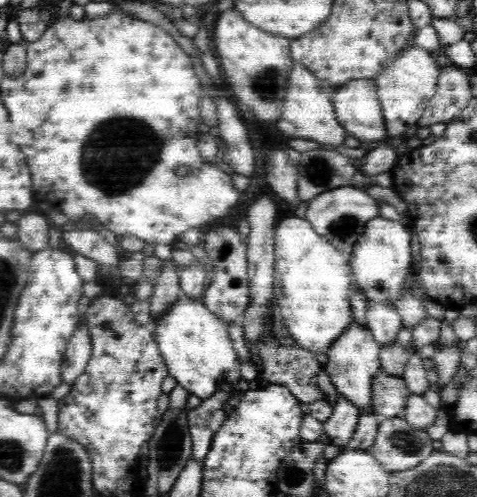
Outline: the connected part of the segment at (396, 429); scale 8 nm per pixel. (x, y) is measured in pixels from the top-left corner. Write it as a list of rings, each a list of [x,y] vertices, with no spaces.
[[[396,416],[381,419],[375,441],[370,448],[367,448],[367,451],[389,473],[392,473],[417,467],[434,450],[432,442],[433,440],[426,432],[426,429],[414,428],[407,420],[404,420],[401,416]]]

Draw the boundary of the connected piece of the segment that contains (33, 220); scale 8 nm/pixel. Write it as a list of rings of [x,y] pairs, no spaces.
[[[24,214],[17,220],[16,239],[29,251],[39,251],[48,246],[48,230],[52,227],[46,214]]]

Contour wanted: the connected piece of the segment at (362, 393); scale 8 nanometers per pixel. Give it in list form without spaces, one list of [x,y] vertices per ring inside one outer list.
[[[354,322],[325,352],[328,360],[323,367],[337,388],[338,394],[354,403],[360,412],[371,411],[371,384],[375,374],[381,371],[380,351],[381,344],[374,339],[372,332]]]

